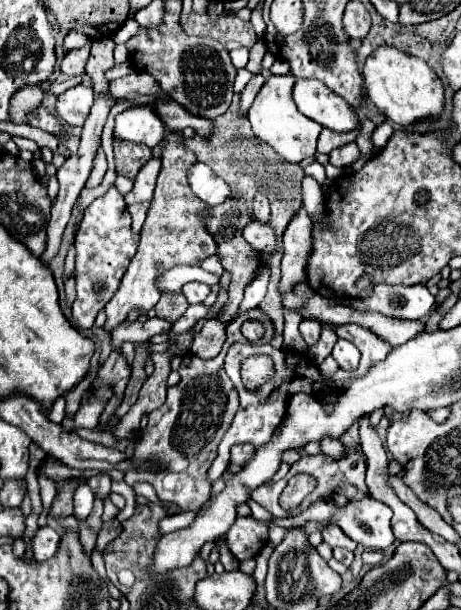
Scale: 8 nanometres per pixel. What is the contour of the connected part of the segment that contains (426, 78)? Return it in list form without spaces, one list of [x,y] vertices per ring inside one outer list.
[[[384,44],[366,58],[362,74],[368,98],[380,112],[386,114],[386,118],[394,120],[396,124],[408,126],[418,118],[440,116],[444,104],[444,86],[424,60]]]

